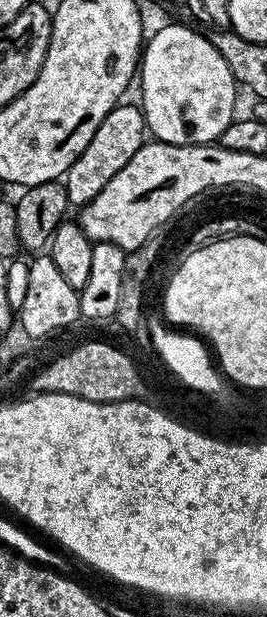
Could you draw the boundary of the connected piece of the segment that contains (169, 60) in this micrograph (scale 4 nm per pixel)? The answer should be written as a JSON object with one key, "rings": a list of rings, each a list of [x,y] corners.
{"rings":[[[171,25],[145,42],[145,49],[141,55],[141,83],[141,109],[145,115],[146,129],[155,130],[156,139],[174,146],[208,145],[212,140],[218,139],[228,122],[236,117],[237,83],[233,72],[229,72],[225,60],[221,60],[219,53],[212,50],[210,41],[205,40],[204,35],[202,38],[201,35],[194,34],[187,26]]]}

